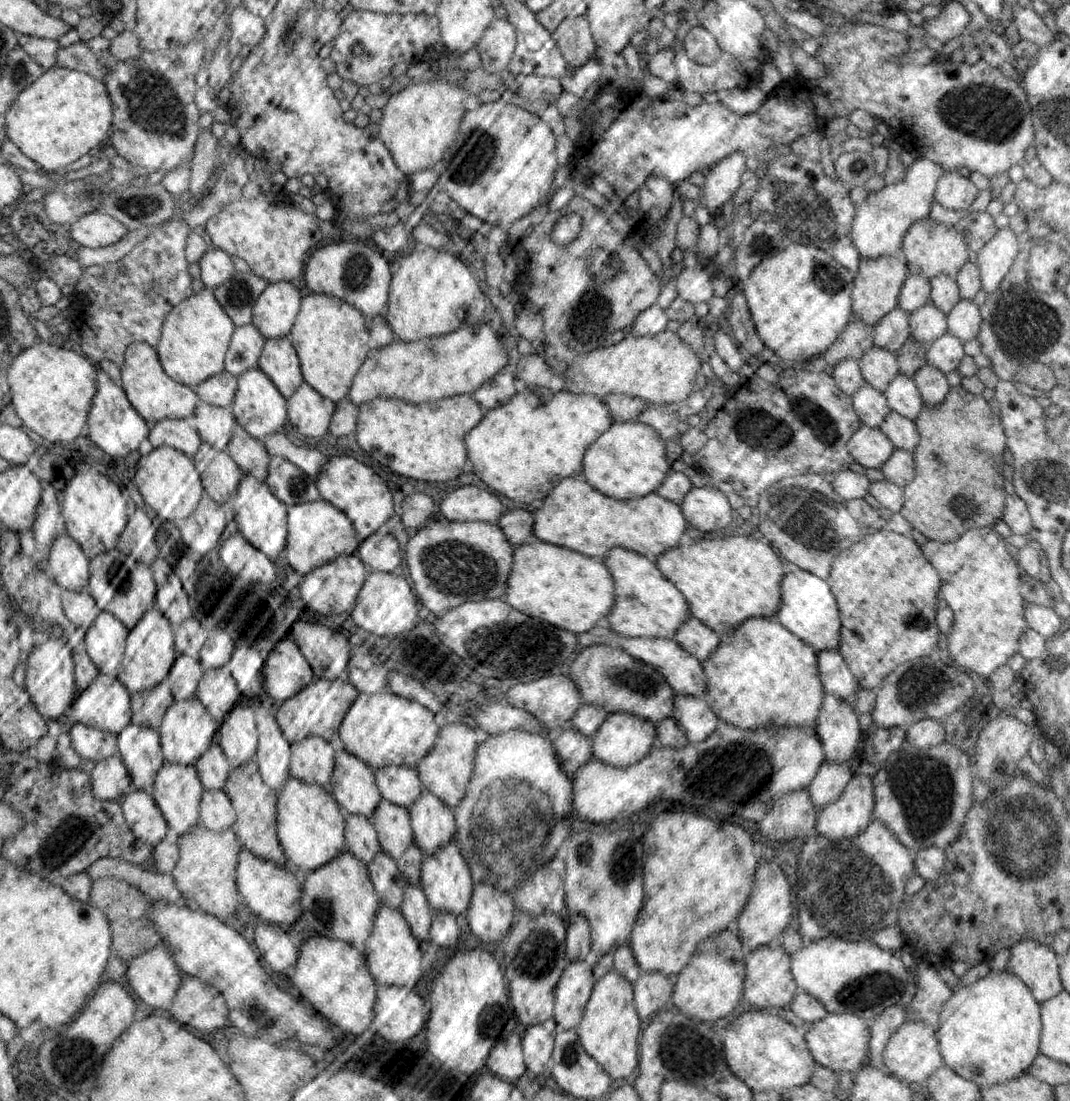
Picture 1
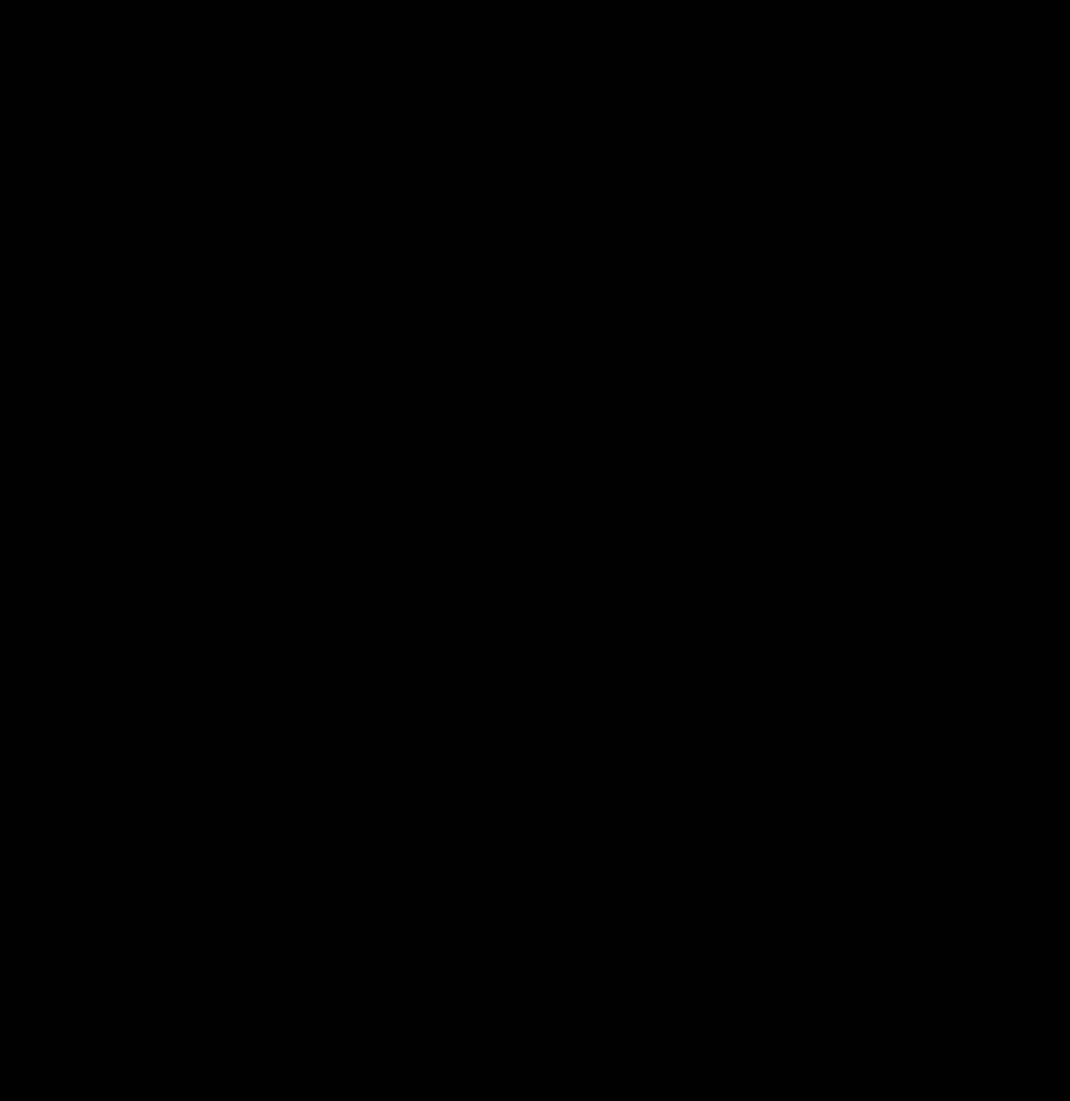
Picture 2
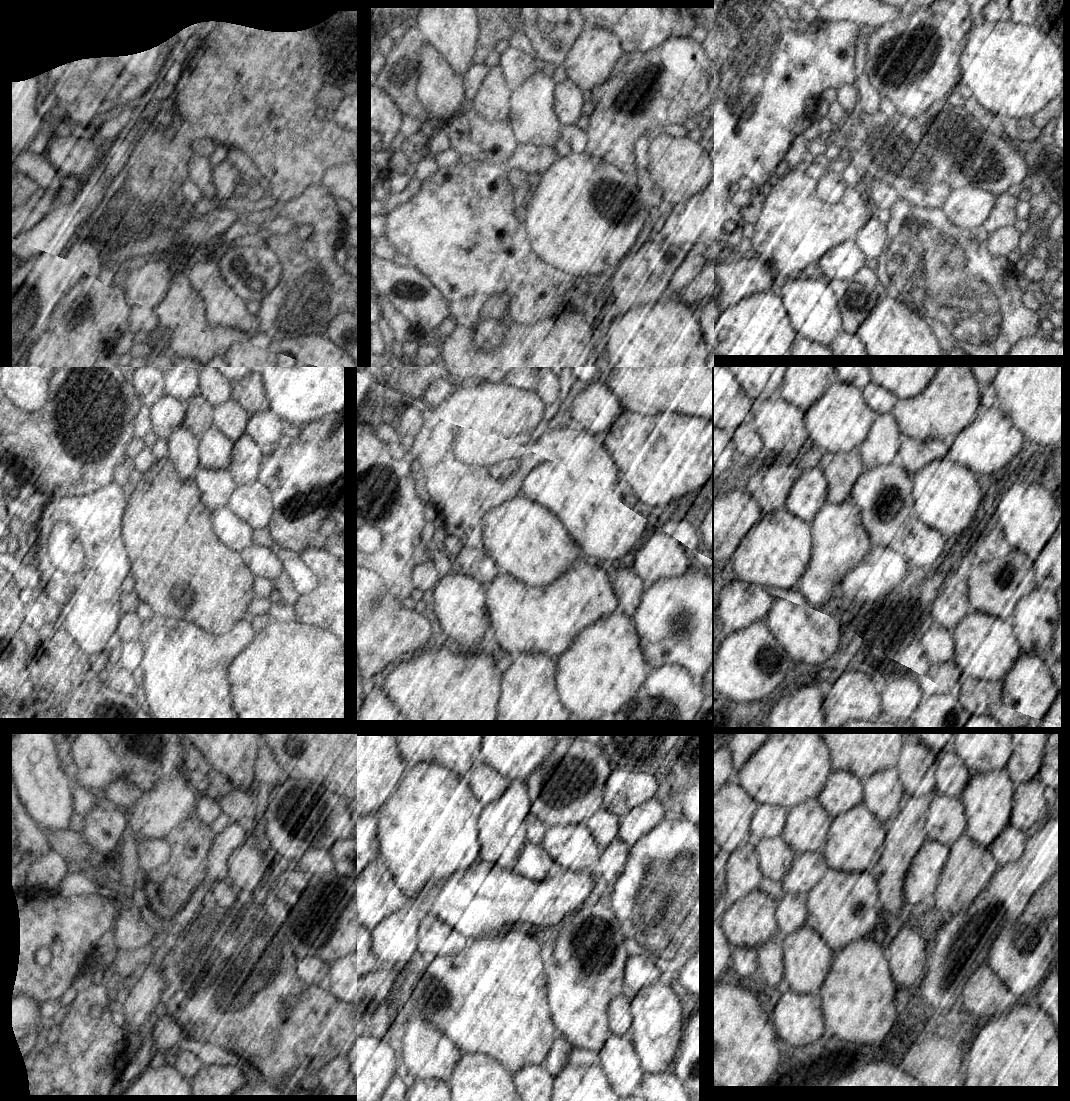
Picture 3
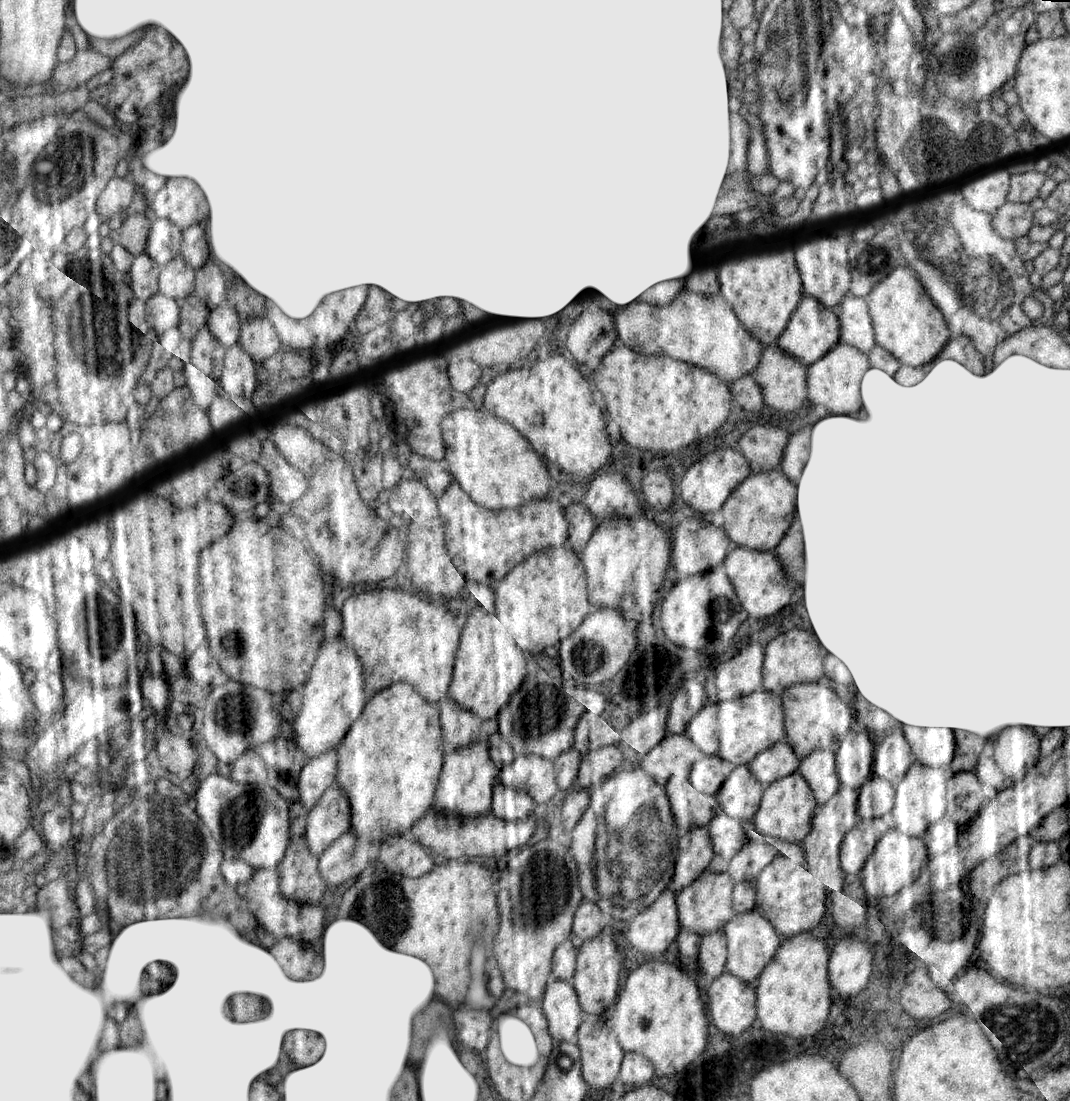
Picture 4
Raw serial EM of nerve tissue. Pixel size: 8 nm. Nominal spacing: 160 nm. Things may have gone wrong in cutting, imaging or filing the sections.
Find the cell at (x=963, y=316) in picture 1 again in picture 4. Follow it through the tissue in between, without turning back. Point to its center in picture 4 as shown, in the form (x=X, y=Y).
(x=144, y=276)

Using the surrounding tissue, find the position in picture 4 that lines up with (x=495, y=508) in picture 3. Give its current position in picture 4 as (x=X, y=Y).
(x=452, y=410)

